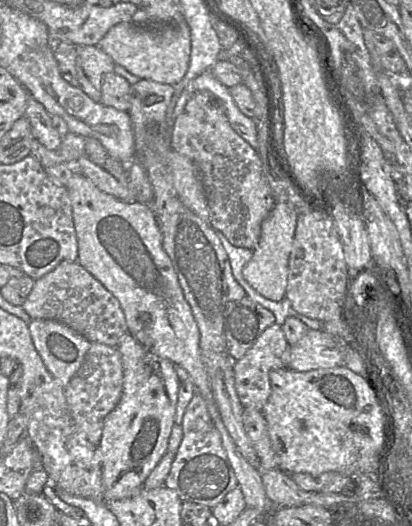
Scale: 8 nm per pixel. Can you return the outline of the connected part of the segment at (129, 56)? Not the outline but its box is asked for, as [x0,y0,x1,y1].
[98,18,191,86]

